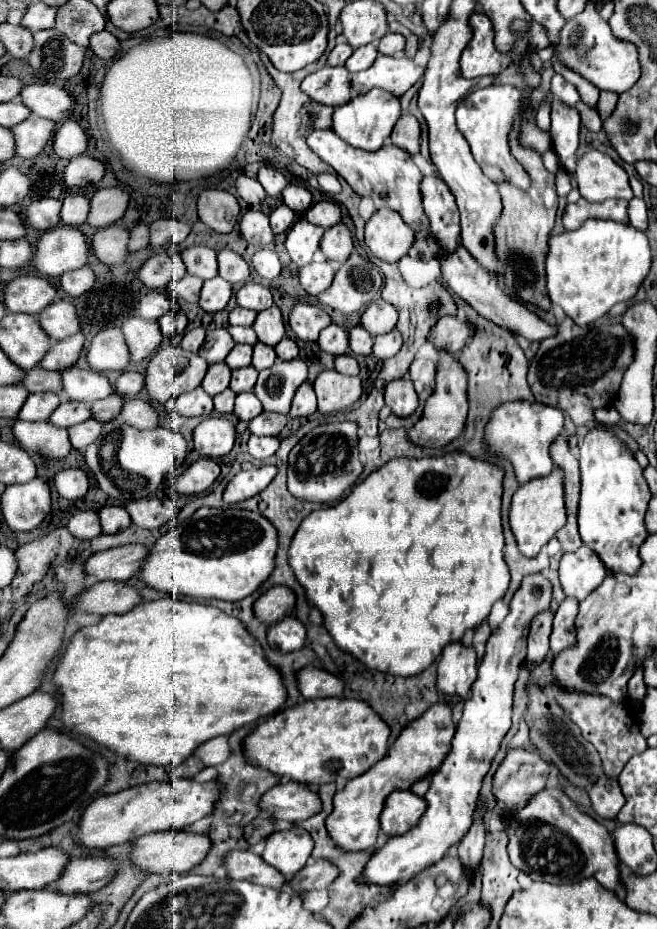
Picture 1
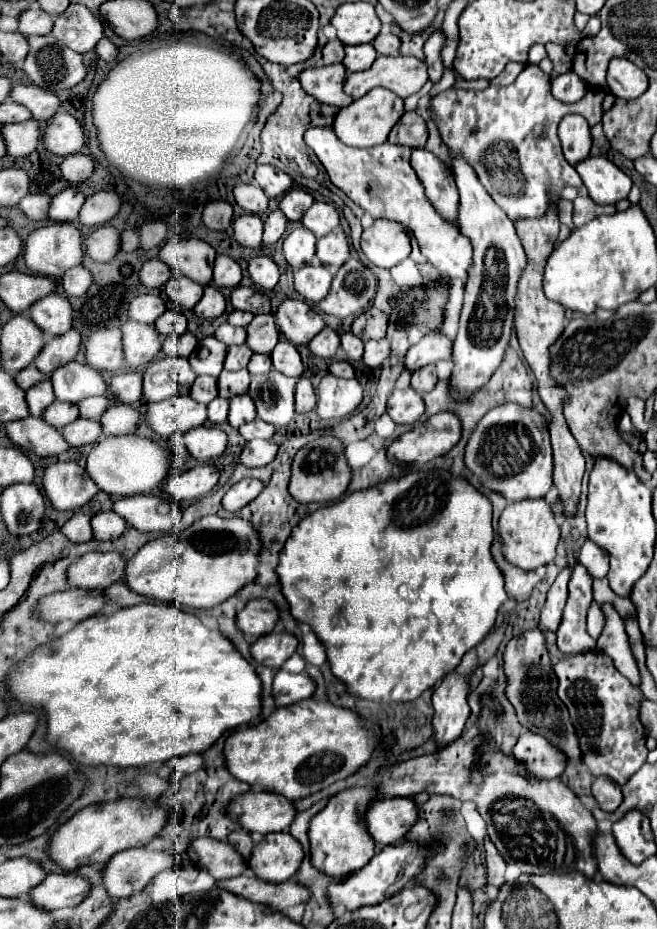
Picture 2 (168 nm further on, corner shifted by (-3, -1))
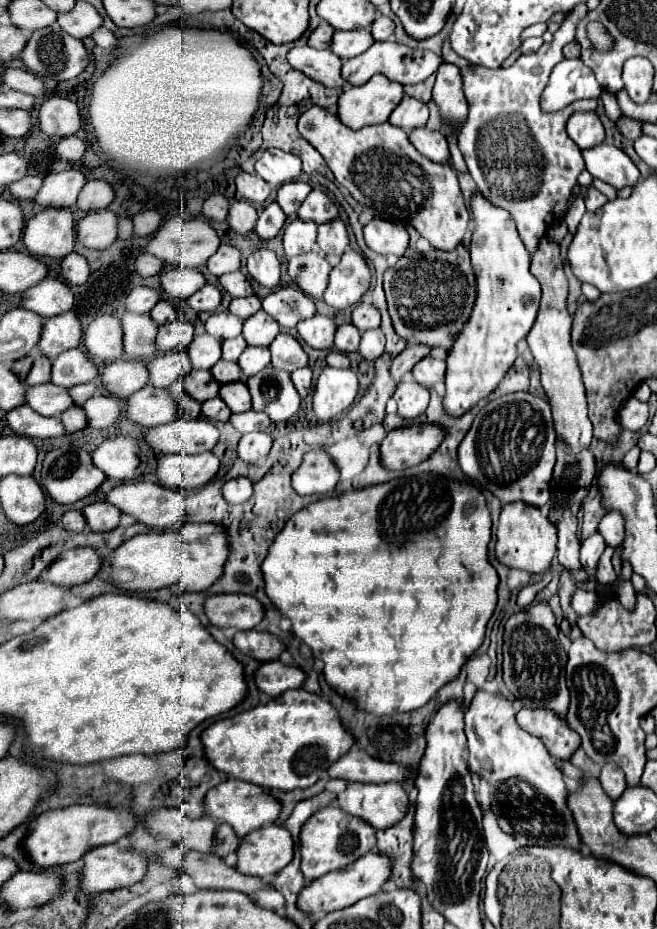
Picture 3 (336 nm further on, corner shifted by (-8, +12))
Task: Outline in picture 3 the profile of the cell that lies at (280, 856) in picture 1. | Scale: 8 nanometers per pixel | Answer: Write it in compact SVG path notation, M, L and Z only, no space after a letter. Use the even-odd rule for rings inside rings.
M283 826L249 832L237 848L235 870L245 876L275 876L293 858L293 840Z

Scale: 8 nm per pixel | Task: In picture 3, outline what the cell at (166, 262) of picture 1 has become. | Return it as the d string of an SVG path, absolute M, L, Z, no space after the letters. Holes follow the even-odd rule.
M139 254L137 260L135 260L135 270L139 276L143 278L149 278L149 276L155 276L163 270L163 262L159 262L159 258L151 256L151 254Z

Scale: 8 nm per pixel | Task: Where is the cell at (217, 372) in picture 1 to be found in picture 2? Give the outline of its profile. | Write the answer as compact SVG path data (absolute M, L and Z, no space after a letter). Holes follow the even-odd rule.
M202 375L194 381L190 389L190 397L194 397L200 403L210 403L214 397L218 397L218 381L212 375Z

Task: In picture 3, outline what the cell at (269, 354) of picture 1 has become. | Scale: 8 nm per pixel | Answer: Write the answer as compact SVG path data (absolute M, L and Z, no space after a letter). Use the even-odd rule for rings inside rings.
M247 346L247 348L243 350L243 354L239 356L239 360L237 360L237 364L239 364L239 368L241 368L241 380L255 376L255 374L261 372L269 362L271 362L271 354L269 354L267 348L255 348L255 346L251 348L251 346Z

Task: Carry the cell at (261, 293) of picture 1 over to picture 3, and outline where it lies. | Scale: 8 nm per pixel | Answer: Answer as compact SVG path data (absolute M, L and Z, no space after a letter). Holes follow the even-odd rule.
M237 270L237 272L229 272L219 276L219 284L223 286L225 292L229 292L233 298L239 296L251 296L253 294L253 286L249 284L249 280Z

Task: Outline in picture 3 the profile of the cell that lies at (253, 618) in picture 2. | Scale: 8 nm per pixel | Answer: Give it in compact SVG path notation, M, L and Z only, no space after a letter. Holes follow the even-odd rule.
M211 594L203 600L205 614L215 628L251 630L263 618L263 606L245 594Z

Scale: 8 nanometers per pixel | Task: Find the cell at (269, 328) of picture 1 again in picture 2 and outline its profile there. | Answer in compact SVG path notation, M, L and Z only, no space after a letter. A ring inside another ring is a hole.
M256 315L252 319L252 323L248 325L248 341L246 345L254 351L254 353L266 353L270 355L270 351L276 347L276 343L280 341L280 331L276 327L274 315Z

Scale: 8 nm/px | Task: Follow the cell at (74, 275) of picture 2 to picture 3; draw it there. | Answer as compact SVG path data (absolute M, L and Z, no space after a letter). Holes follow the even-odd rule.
M71 252L61 262L61 274L67 280L67 284L71 284L71 286L85 284L89 278L89 264L81 254Z

